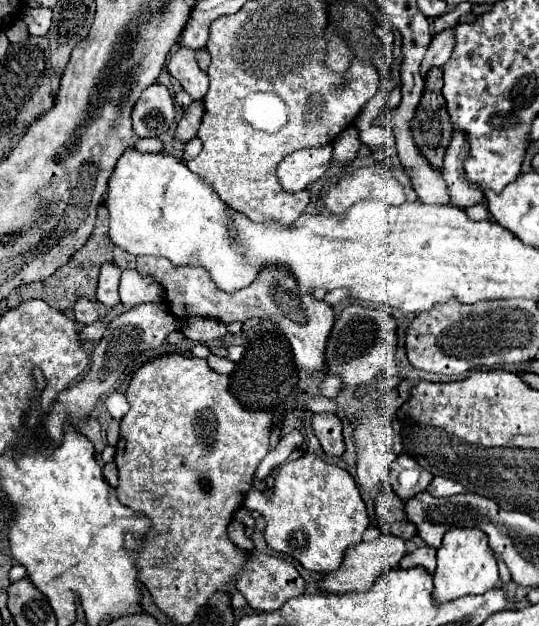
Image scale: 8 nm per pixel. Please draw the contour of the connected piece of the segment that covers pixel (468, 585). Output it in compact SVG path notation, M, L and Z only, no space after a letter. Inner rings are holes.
M456 527L450 529L438 549L438 567L434 573L434 595L438 601L452 601L462 595L486 593L498 585L498 567L492 547L488 545L488 535L476 527Z

